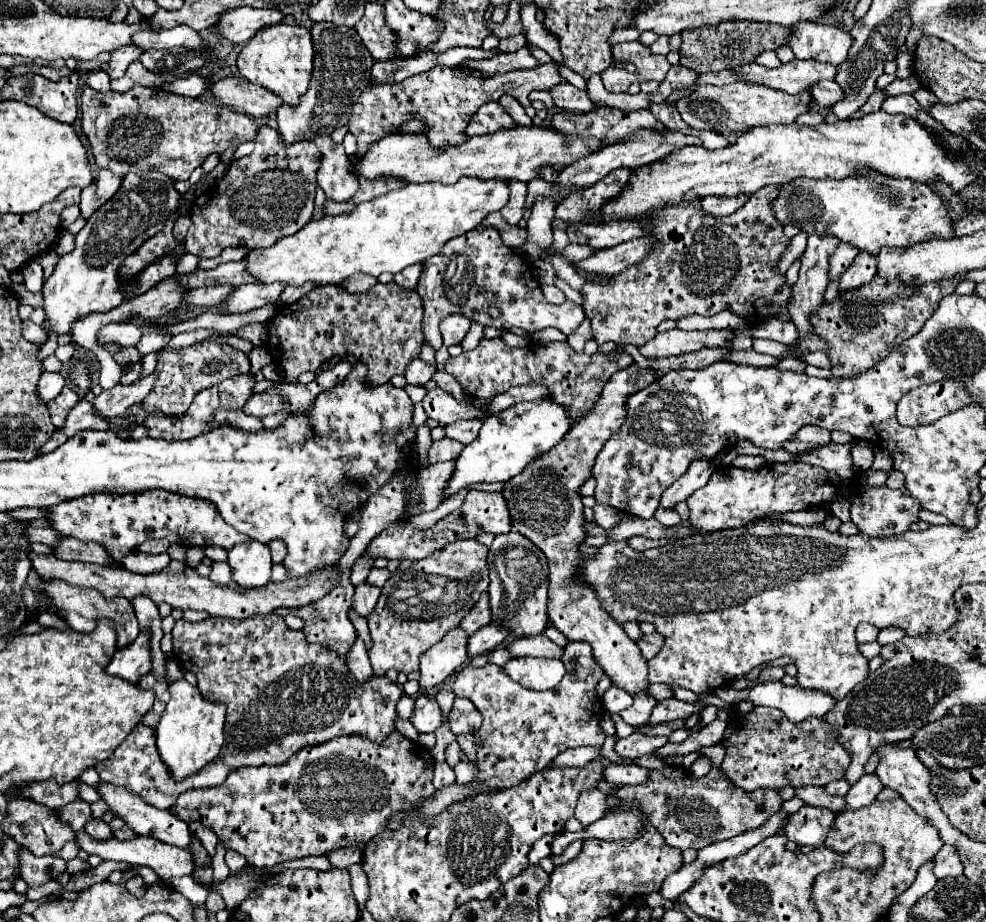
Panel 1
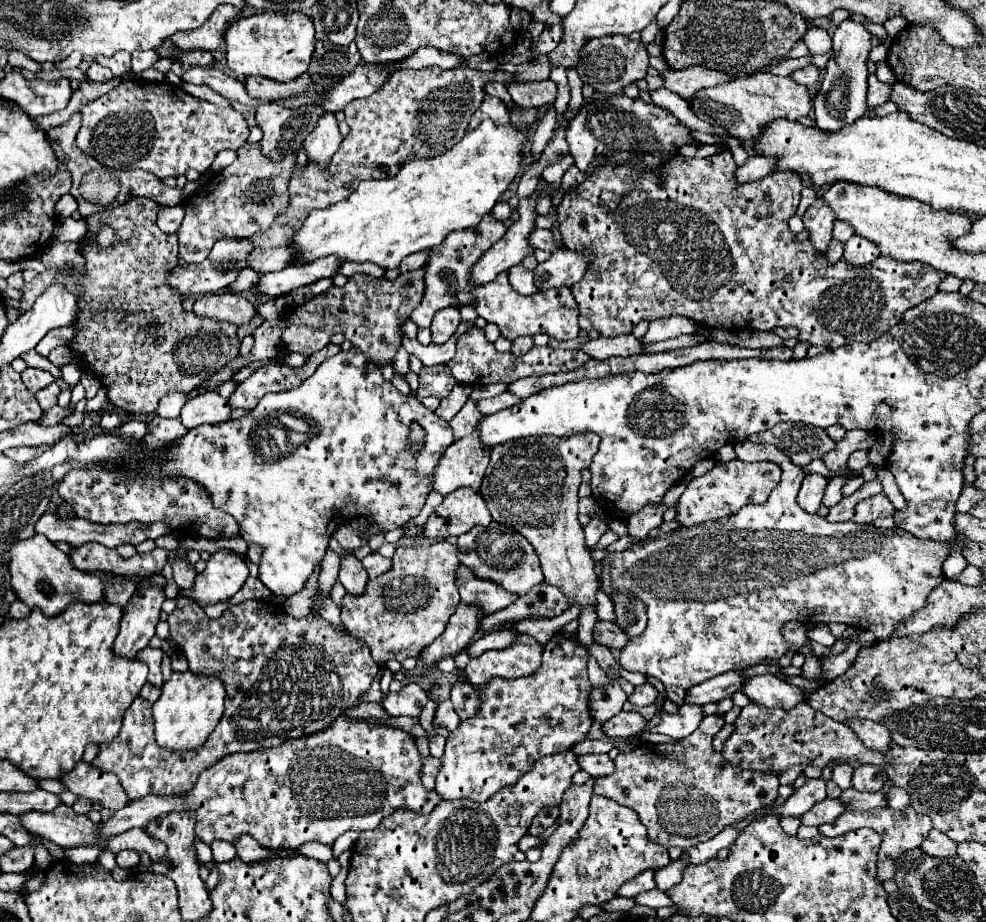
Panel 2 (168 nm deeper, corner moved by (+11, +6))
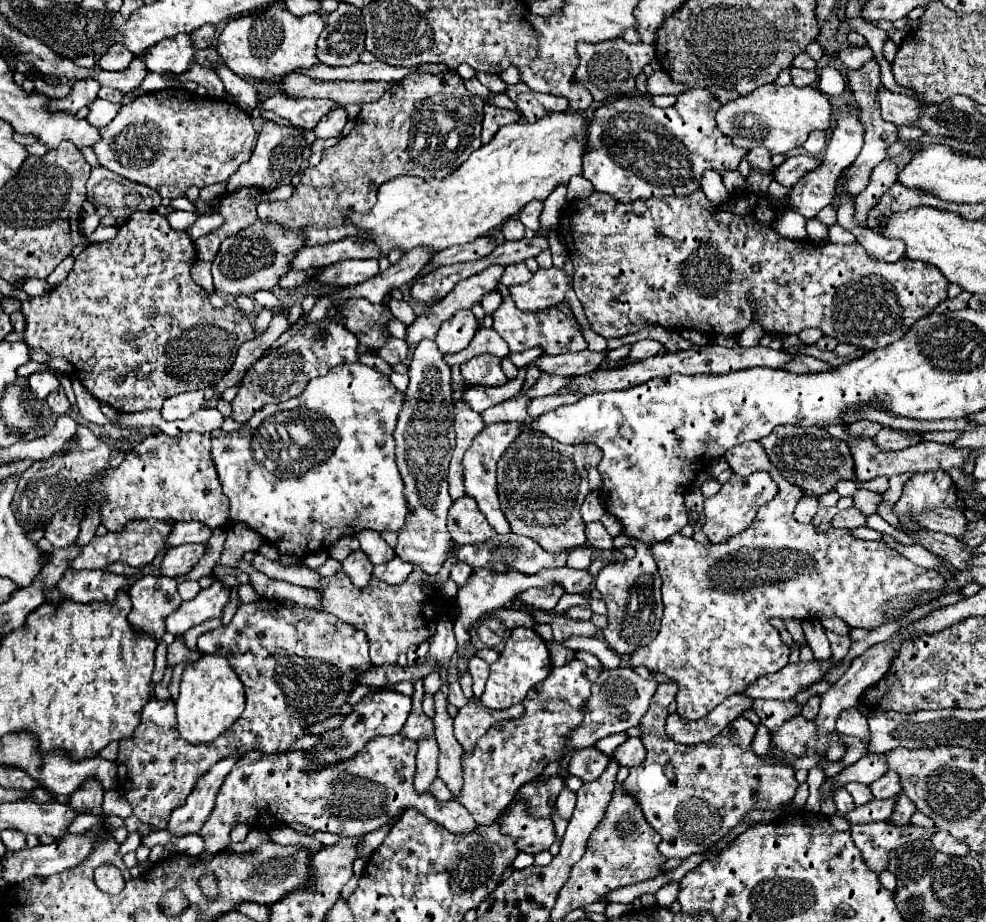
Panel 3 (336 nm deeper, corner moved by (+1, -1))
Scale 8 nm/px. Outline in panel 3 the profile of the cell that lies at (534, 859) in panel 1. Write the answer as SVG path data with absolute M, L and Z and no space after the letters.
M565 788L565 790L561 792L561 796L557 796L555 810L557 810L557 814L559 814L561 818L565 818L565 820L571 818L571 814L573 814L573 810L575 810L575 798L577 798L575 792L569 790L569 788Z

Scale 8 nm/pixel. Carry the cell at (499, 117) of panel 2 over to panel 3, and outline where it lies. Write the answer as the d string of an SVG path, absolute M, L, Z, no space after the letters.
M493 104L485 106L485 118L483 118L483 134L481 134L481 142L487 144L495 132L505 126L505 124L513 124L519 120L519 112L515 110L505 110L505 108L497 108Z

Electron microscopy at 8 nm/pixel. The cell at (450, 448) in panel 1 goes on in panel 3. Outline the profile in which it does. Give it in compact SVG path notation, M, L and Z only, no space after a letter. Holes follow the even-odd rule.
M339 364L325 376L309 380L305 392L281 404L269 404L261 408L251 420L247 420L237 432L211 432L211 456L223 486L223 494L229 498L229 514L233 522L241 522L253 532L261 534L267 544L277 548L281 566L303 566L303 558L313 552L329 550L339 538L351 536L365 529L399 534L407 520L405 484L395 464L395 426L399 412L403 410L405 394L399 392L389 376L361 364ZM277 412L285 412L283 420L301 416L309 420L309 432L315 438L301 460L291 460L289 452L277 434Z

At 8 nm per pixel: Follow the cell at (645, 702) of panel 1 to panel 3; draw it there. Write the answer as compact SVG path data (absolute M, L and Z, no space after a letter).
M667 682L659 684L651 706L647 714L641 718L641 728L643 728L643 744L647 748L647 758L639 766L629 770L629 776L625 782L619 786L629 792L641 806L645 820L661 834L661 844L659 852L665 858L689 858L693 854L707 852L711 846L715 846L727 832L731 832L735 826L739 826L745 816L753 810L779 810L781 806L789 804L795 796L795 790L799 782L793 776L793 768L789 766L769 766L763 764L751 750L751 740L755 734L755 724L751 724L745 718L737 718L729 724L713 740L705 744L683 745L665 736L665 718L667 718L667 708L675 700L677 694L677 684Z

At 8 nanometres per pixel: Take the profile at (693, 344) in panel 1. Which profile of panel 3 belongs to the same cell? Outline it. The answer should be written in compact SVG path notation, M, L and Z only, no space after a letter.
M581 350L581 352L557 354L557 356L543 354L535 362L547 374L575 376L575 374L581 374L581 372L593 372L605 358L607 358L607 350L603 350L603 352Z

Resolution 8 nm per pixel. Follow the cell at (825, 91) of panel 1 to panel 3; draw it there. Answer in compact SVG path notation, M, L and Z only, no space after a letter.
M791 68L791 76L793 76L793 84L795 86L815 86L819 76L815 70L801 70L801 68Z

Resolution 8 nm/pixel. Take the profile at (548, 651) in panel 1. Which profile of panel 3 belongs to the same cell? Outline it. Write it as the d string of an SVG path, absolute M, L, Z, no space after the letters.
M471 656L469 664L467 664L469 674L473 676L473 694L479 698L483 694L483 686L487 682L487 674L489 674L489 664L485 660L481 660L479 656Z

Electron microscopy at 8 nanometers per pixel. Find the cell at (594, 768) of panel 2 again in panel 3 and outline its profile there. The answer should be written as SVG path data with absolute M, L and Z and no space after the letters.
M585 748L585 750L579 750L571 762L569 762L569 772L577 778L581 778L583 782L593 782L597 780L607 764L609 764L609 756L605 756L603 752L599 752L597 748Z

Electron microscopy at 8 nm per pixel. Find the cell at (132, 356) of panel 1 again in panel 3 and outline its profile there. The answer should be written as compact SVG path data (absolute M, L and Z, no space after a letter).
M155 210L153 212L135 212L125 224L121 224L117 228L117 236L113 240L89 244L77 256L73 270L69 272L69 276L59 286L51 288L43 296L29 298L29 300L25 300L21 304L21 312L23 312L25 322L27 322L25 342L29 346L43 348L51 356L63 356L63 358L67 358L75 366L75 374L79 376L79 380L83 382L83 386L99 402L105 402L105 404L113 406L119 412L141 412L141 410L151 410L151 408L161 410L161 404L169 396L175 396L175 394L181 394L181 392L189 392L189 390L197 390L197 388L209 388L209 386L217 384L229 372L229 368L233 366L233 360L237 356L237 350L241 348L241 344L245 344L245 342L249 342L249 340L255 338L255 330L253 330L249 318L243 312L239 312L235 306L225 306L223 310L215 310L209 304L207 292L201 286L197 286L193 282L193 278L189 276L189 268L193 266L195 260L197 260L197 254L195 254L195 248L193 248L193 240L189 238L187 232L173 230L169 226L167 218L161 216Z

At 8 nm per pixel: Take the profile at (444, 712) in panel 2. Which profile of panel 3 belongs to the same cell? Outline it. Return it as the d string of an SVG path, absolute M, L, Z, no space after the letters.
M451 682L451 690L449 690L449 704L451 704L451 706L455 706L455 708L461 708L461 706L465 706L465 704L467 704L467 698L463 696L459 682Z

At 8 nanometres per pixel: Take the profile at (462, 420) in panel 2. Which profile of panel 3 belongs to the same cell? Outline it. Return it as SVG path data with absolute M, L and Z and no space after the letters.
M511 398L497 406L491 406L481 412L483 424L489 426L495 422L527 422L527 404L527 398Z

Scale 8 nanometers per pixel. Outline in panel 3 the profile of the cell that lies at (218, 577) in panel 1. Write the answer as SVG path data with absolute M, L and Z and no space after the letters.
M181 582L179 584L181 600L193 600L199 594L199 590L201 590L201 586L197 582Z

